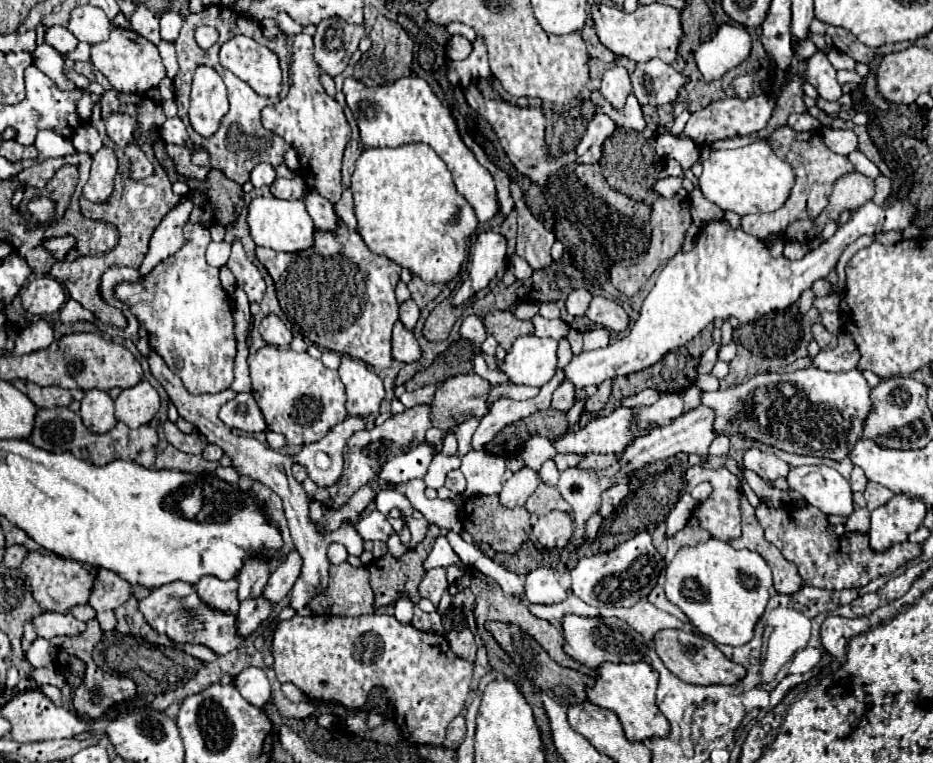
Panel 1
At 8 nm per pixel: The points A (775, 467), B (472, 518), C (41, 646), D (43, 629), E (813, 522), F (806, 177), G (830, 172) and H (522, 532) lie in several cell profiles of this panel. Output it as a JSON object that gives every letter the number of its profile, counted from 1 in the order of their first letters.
{"A":1,"B":2,"C":3,"D":4,"E":5,"F":6,"G":6,"H":2}

